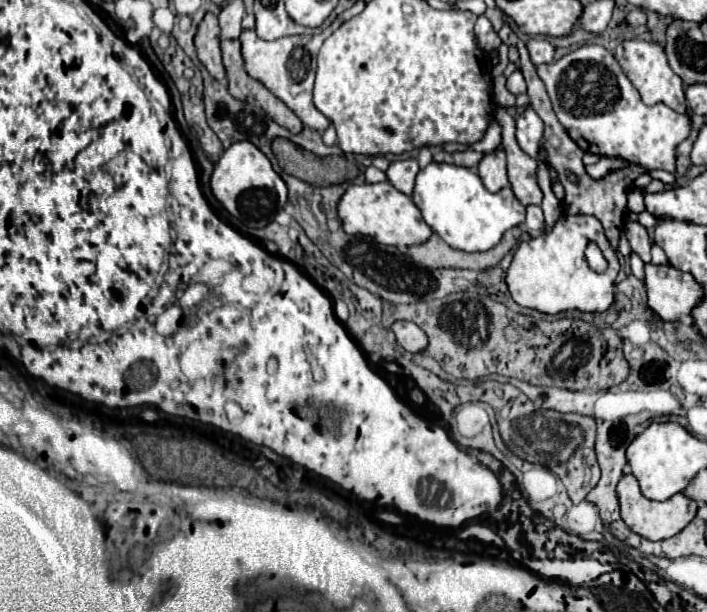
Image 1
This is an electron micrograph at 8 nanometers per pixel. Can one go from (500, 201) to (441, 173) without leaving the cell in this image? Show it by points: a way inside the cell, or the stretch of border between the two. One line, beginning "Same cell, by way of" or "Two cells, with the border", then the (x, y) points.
Same cell, by way of (498, 201), (481, 192)

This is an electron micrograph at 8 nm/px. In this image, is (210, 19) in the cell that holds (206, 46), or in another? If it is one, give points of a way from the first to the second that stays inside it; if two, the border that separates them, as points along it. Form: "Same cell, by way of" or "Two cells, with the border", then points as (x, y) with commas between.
Same cell, by way of (210, 33)

